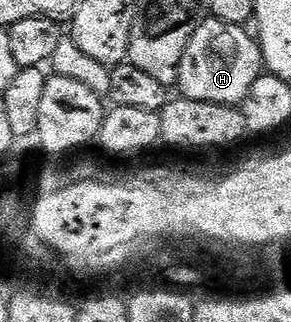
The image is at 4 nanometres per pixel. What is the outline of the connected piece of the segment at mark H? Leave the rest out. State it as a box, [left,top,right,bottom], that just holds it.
[178,17,265,104]

